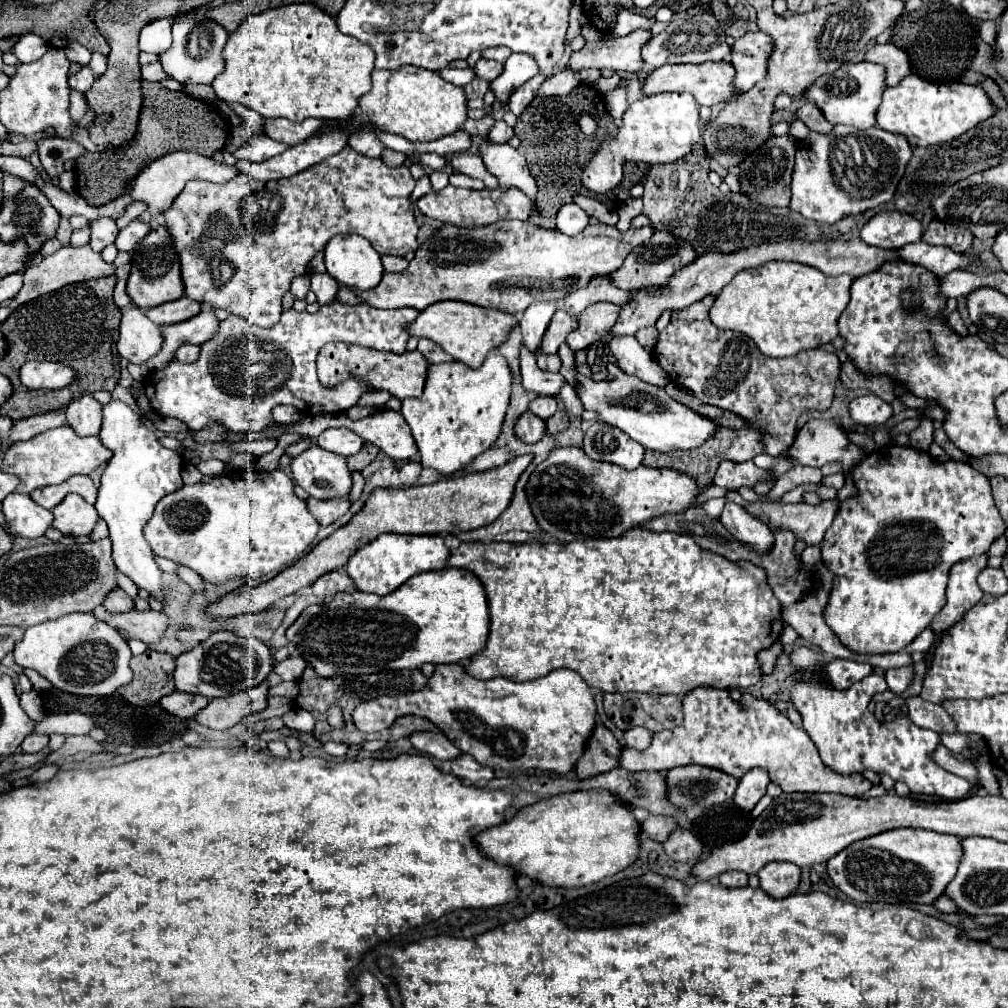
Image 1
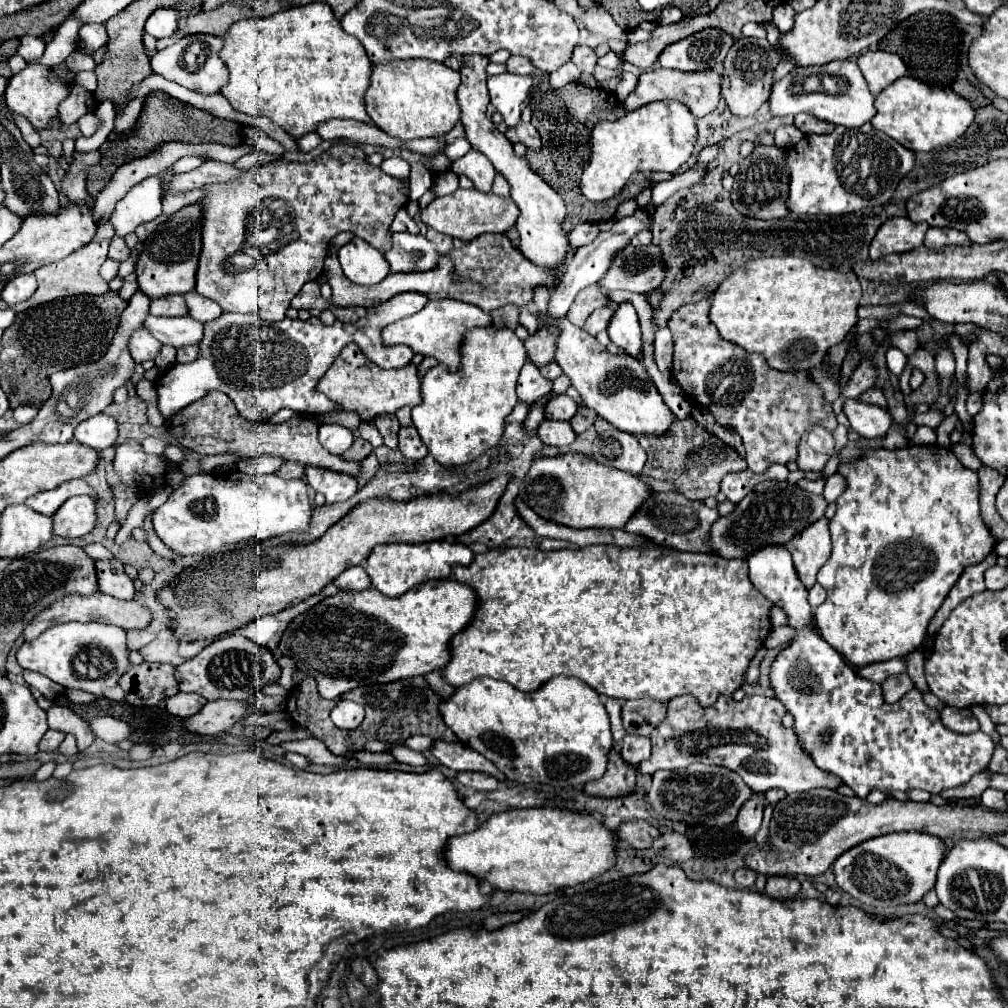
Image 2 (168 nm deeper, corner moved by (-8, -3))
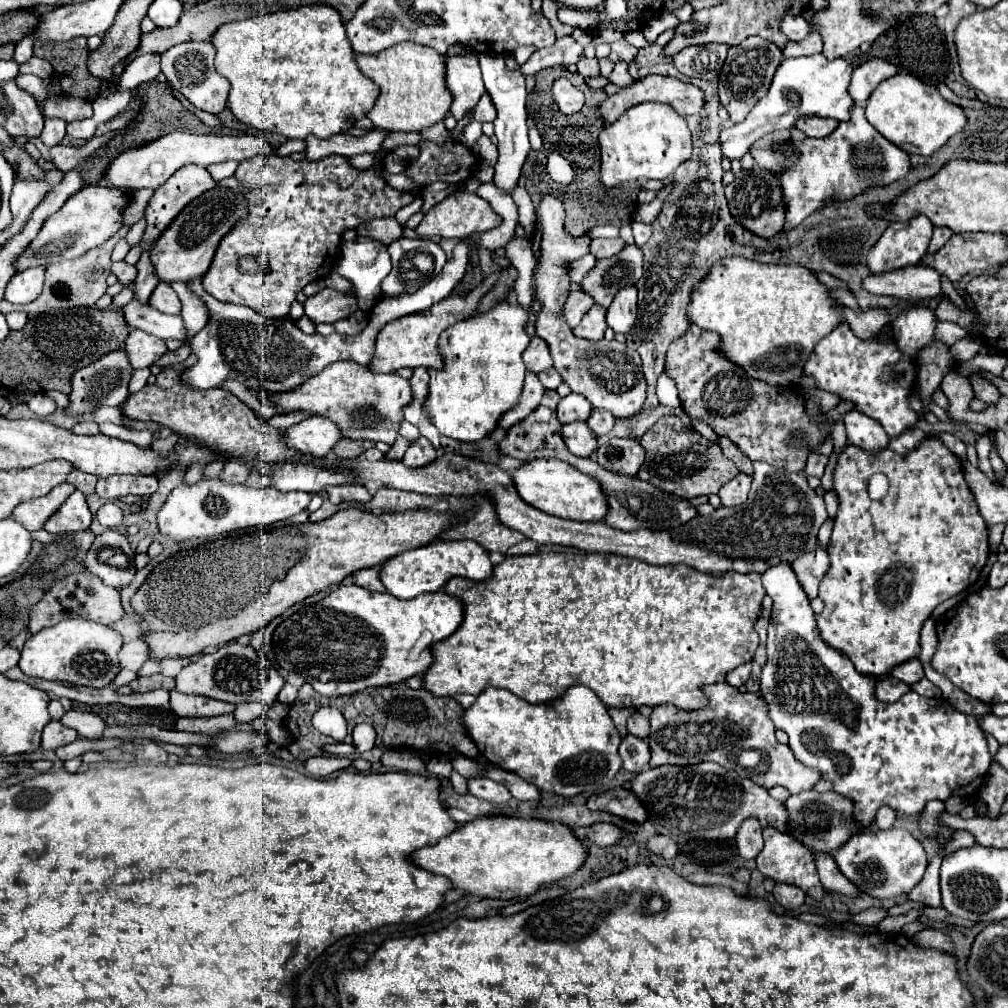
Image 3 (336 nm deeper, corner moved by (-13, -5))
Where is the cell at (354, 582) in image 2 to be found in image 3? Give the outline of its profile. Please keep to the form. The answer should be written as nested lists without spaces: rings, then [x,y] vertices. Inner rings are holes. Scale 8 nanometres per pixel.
[[[371,566],[355,572],[355,574],[353,574],[353,582],[355,582],[357,586],[361,586],[361,588],[367,588],[367,590],[379,590],[379,592],[385,590],[385,586],[383,586],[381,580],[379,580],[377,568],[371,568]]]

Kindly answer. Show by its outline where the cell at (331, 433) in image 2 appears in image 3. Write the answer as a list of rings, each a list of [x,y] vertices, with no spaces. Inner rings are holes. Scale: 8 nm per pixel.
[[[313,416],[297,426],[287,428],[283,432],[283,438],[291,448],[297,448],[317,458],[325,458],[331,454],[333,446],[343,438],[343,434],[339,426],[329,418]]]

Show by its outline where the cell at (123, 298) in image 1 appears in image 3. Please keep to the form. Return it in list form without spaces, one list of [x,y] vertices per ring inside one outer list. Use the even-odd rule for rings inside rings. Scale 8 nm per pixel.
[[[125,286],[117,296],[113,296],[113,306],[115,308],[123,308],[125,304],[129,304],[133,300],[133,288]]]

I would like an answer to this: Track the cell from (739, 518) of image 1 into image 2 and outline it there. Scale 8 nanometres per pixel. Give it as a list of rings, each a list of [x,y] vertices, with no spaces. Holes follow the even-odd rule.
[[[766,546],[762,550],[756,550],[748,556],[748,566],[752,584],[772,604],[780,606],[786,612],[788,626],[796,632],[788,646],[780,650],[780,654],[770,666],[770,686],[776,698],[784,704],[786,712],[794,716],[792,730],[798,736],[798,744],[806,754],[810,754],[812,762],[818,768],[838,776],[846,786],[854,790],[858,798],[866,798],[872,790],[882,790],[884,794],[890,794],[896,790],[908,792],[918,788],[930,794],[940,794],[946,788],[966,784],[976,772],[988,766],[994,752],[994,742],[990,740],[990,736],[986,736],[982,730],[974,734],[958,734],[946,728],[940,720],[940,712],[924,704],[920,690],[910,690],[894,706],[886,704],[882,698],[880,684],[858,676],[858,672],[854,672],[854,668],[850,668],[828,642],[824,642],[824,638],[814,630],[812,606],[806,600],[808,590],[796,576],[790,552],[786,548]]]

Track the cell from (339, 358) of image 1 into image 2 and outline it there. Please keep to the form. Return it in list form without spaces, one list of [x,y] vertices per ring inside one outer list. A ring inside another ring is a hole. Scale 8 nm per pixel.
[[[348,344],[334,364],[326,370],[324,378],[318,382],[318,392],[326,394],[332,402],[338,404],[342,412],[356,412],[360,422],[374,422],[382,414],[394,414],[402,406],[416,406],[420,402],[420,378],[416,374],[416,366],[408,364],[396,370],[384,370],[374,366],[358,346]]]

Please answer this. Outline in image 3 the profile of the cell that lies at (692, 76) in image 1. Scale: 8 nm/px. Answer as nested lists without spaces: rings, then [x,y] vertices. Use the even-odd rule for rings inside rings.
[[[647,74],[643,76],[639,82],[633,82],[631,86],[623,88],[619,94],[615,96],[609,96],[601,106],[601,116],[607,124],[615,122],[625,110],[629,110],[631,106],[637,106],[637,104],[643,104],[643,102],[663,102],[663,104],[671,104],[681,116],[691,116],[691,114],[699,114],[705,106],[705,92],[701,88],[697,88],[695,84],[687,84],[679,78],[673,78],[673,76],[659,76],[659,74]]]

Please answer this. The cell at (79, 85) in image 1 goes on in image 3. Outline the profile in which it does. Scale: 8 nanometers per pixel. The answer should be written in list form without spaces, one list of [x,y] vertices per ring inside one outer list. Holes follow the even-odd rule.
[[[61,96],[61,98],[49,98],[43,104],[43,114],[51,118],[61,118],[65,122],[75,122],[75,120],[85,120],[93,116],[91,102],[83,98],[73,98],[73,96]]]

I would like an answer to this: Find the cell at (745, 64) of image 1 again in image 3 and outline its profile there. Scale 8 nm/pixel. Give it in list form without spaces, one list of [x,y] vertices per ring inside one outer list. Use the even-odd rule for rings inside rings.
[[[749,36],[739,46],[731,46],[727,60],[719,74],[719,98],[721,106],[729,112],[729,118],[733,122],[743,122],[751,108],[767,94],[767,88],[771,86],[771,80],[775,76],[775,70],[783,62],[783,52],[777,44],[763,40],[759,36]]]

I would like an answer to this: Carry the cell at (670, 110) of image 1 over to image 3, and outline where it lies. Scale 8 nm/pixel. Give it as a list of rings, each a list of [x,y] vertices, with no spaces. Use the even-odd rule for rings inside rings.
[[[647,102],[629,108],[617,122],[605,124],[599,134],[601,148],[601,184],[615,188],[617,184],[639,178],[669,178],[683,162],[691,158],[691,130],[687,120],[669,104]]]

